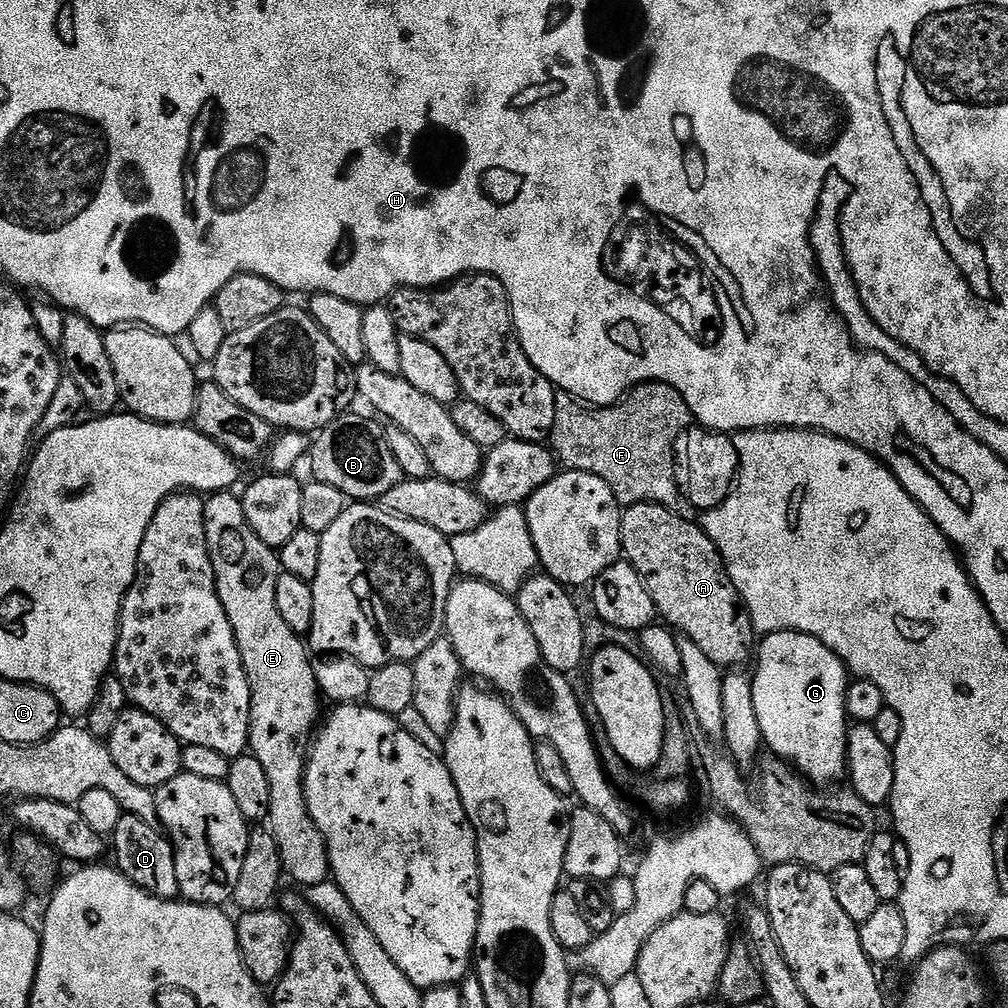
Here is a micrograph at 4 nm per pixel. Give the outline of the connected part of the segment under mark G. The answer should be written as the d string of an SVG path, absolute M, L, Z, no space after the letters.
M770 632L759 641L756 672L751 673L754 686L754 711L762 726L764 743L773 757L794 766L805 780L816 786L832 786L846 772L846 738L850 721L846 710L846 690L850 673L830 649L818 638L801 632Z

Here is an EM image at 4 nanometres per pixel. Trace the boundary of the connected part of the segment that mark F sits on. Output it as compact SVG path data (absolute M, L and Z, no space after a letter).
M641 382L615 404L607 408L585 406L568 392L557 391L554 410L554 430L550 448L555 458L565 469L574 472L589 472L602 478L614 490L620 505L661 504L663 508L679 509L682 504L678 483L678 456L672 447L677 447L686 429L693 423L692 412L686 406L682 394L669 384Z

